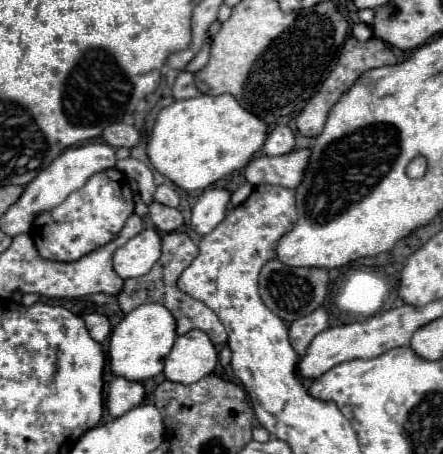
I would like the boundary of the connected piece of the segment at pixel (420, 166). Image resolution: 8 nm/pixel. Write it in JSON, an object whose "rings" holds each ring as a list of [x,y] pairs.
{"rings":[[[422,157],[412,159],[410,165],[408,165],[408,169],[406,169],[406,173],[408,173],[410,177],[422,177],[424,171],[426,171],[426,159],[422,159]]]}

